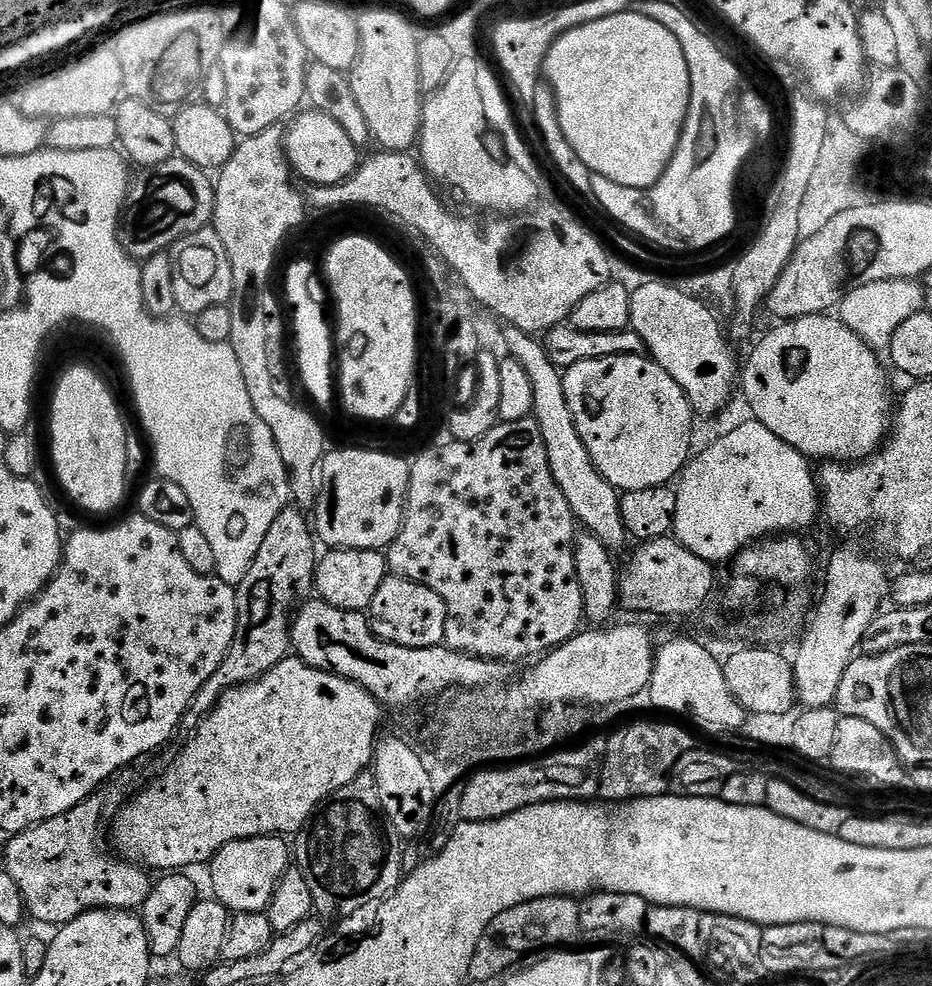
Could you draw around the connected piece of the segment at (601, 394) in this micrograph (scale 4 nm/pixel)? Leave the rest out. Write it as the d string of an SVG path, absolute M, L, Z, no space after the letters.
M643 355L594 358L590 362L578 362L564 372L564 385L566 386L566 402L570 402L570 414L574 414L574 426L578 426L578 434L582 434L582 442L586 442L586 450L590 450L590 458L594 458L594 466L598 466L598 474L602 474L602 478L606 478L606 482L610 482L610 486L614 486L617 492L623 494L634 490L663 488L671 485L684 471L685 465L688 464L694 452L694 449L692 450L694 413L682 386L678 386L678 382L674 382L674 378L670 378L670 374L666 374L666 370L662 370L662 366L658 366L655 360Z

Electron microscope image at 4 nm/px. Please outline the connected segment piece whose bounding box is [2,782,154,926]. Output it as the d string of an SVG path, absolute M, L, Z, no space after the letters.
M112 782L74 806L74 810L7 837L2 868L18 882L31 919L33 916L44 924L63 926L96 908L143 909L153 877L148 877L151 875L141 865L113 854L106 847L106 825L125 800L123 790Z

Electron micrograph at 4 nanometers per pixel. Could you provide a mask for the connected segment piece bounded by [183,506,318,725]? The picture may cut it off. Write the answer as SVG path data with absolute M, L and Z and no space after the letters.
M295 506L284 508L278 514L278 518L274 518L274 526L270 526L269 532L266 533L266 542L262 542L246 578L242 578L242 582L235 585L238 622L232 649L226 654L222 666L218 666L218 670L214 670L214 674L208 679L206 686L202 686L202 690L198 690L198 694L193 698L191 706L184 713L183 723L185 725L192 723L195 725L198 718L207 716L216 707L216 703L223 698L224 693L229 692L231 688L254 682L265 676L270 670L274 670L274 666L278 666L278 662L289 659L294 613L303 601L313 595L318 563L318 551L316 552L318 540L314 535L314 528L309 517L307 520L304 516L307 515Z

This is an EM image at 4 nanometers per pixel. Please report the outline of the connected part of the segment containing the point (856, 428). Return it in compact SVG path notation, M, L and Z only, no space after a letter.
M832 314L822 316L803 316L797 320L786 320L775 325L777 328L773 332L768 332L760 340L760 345L752 352L752 357L748 360L748 365L742 368L742 388L744 384L744 396L748 399L748 404L752 407L751 415L766 426L771 433L776 434L782 441L797 448L802 455L811 458L816 462L855 462L864 459L865 456L872 455L883 445L890 432L890 417L894 412L894 396L888 393L888 376L884 373L884 368L880 365L877 353L865 340L858 338L854 330L850 330L839 318Z

